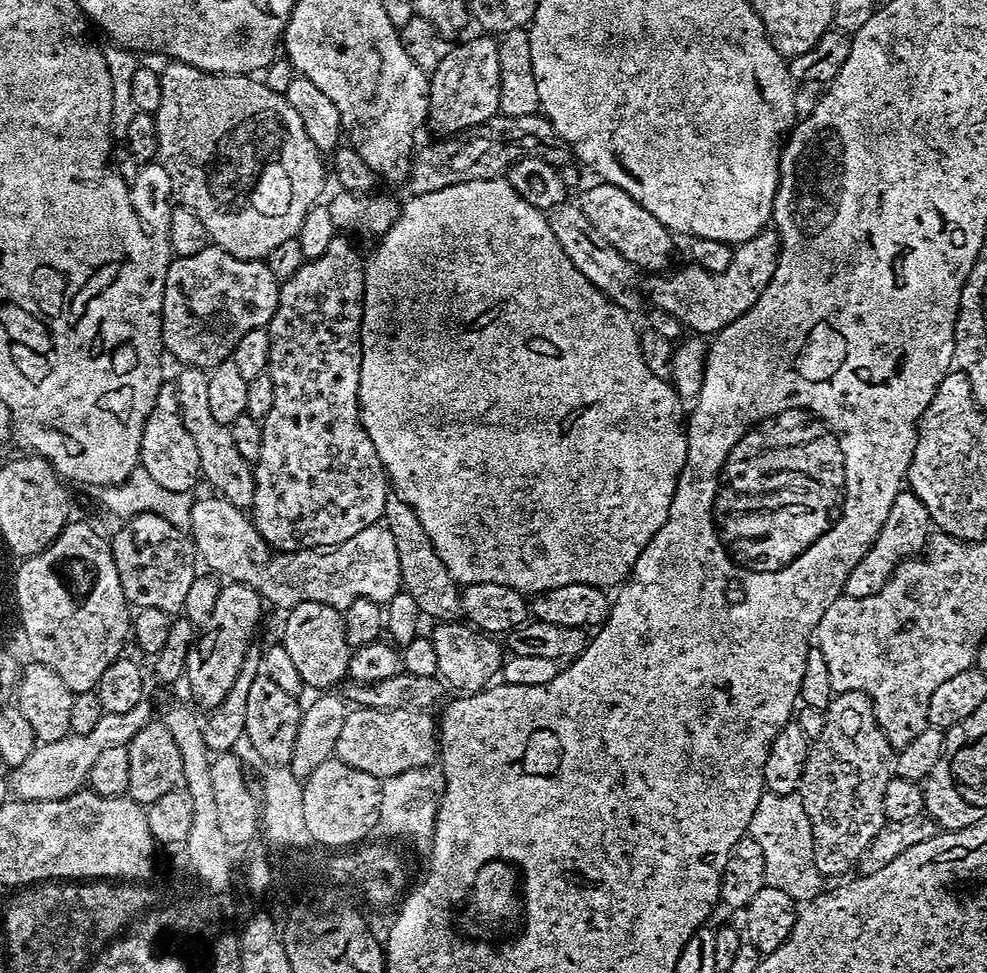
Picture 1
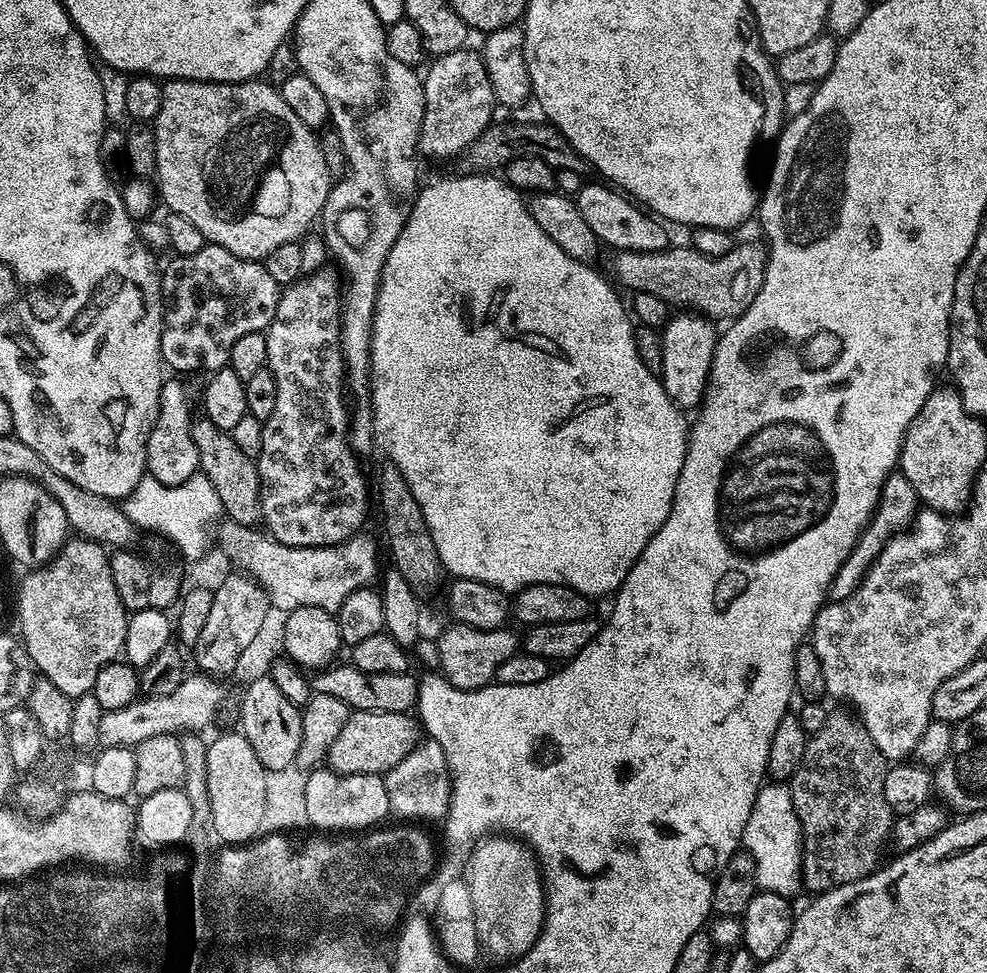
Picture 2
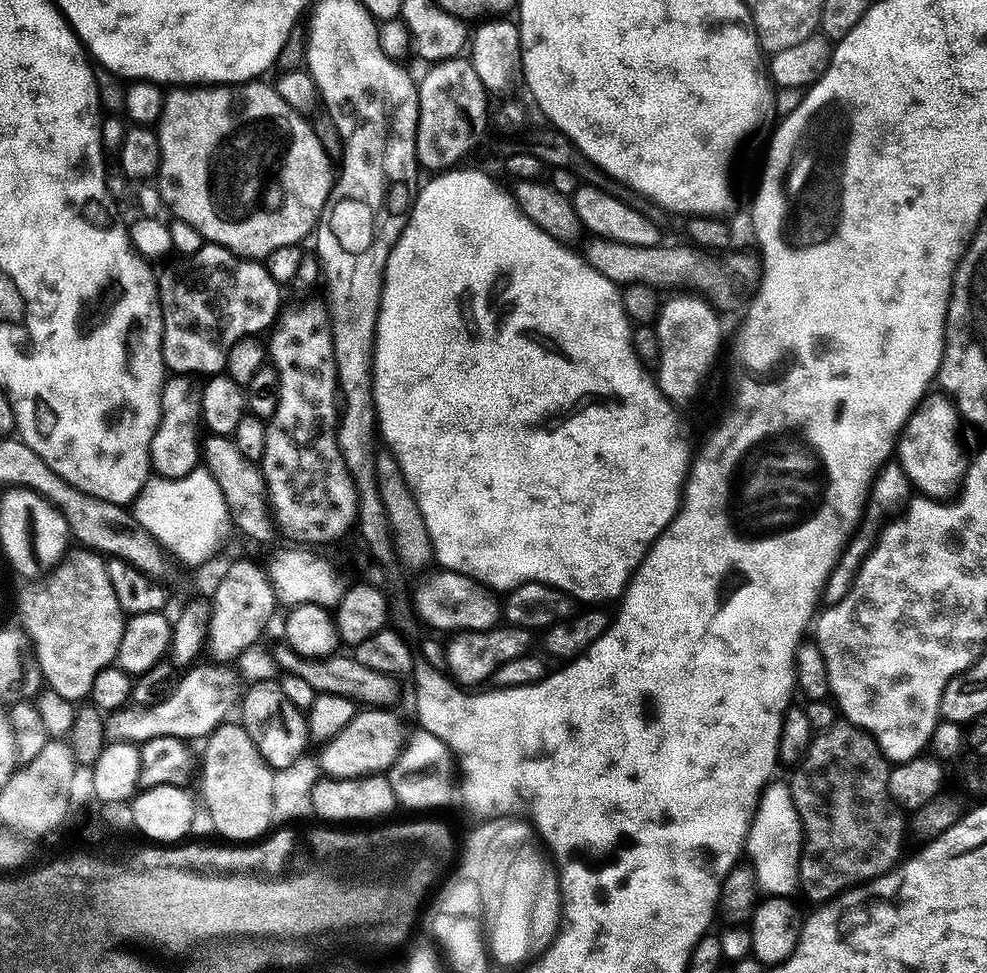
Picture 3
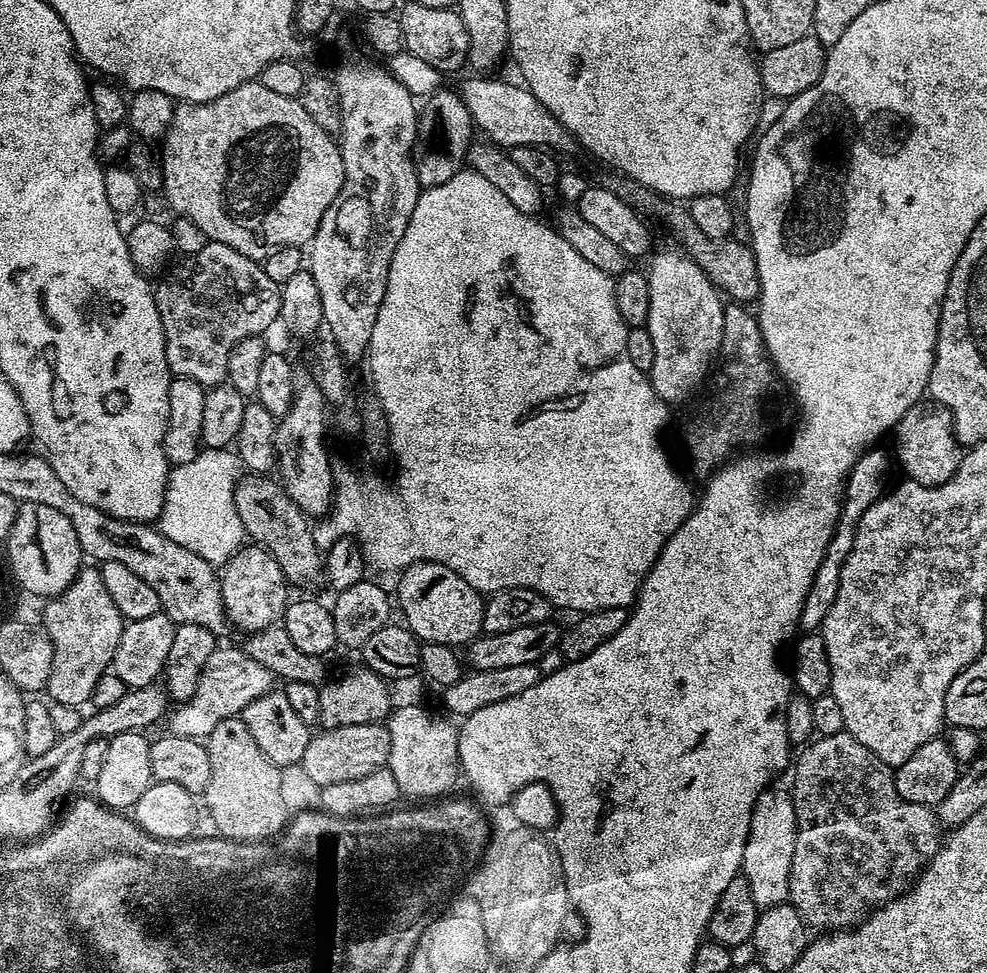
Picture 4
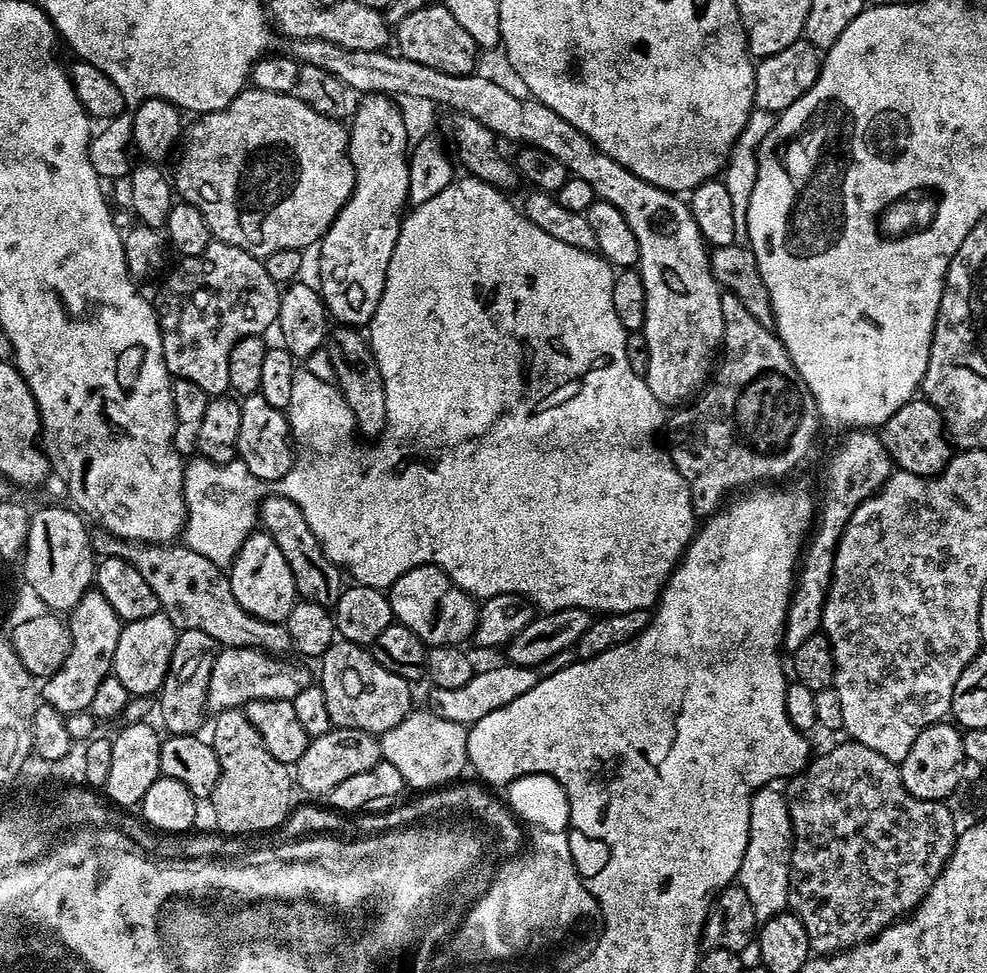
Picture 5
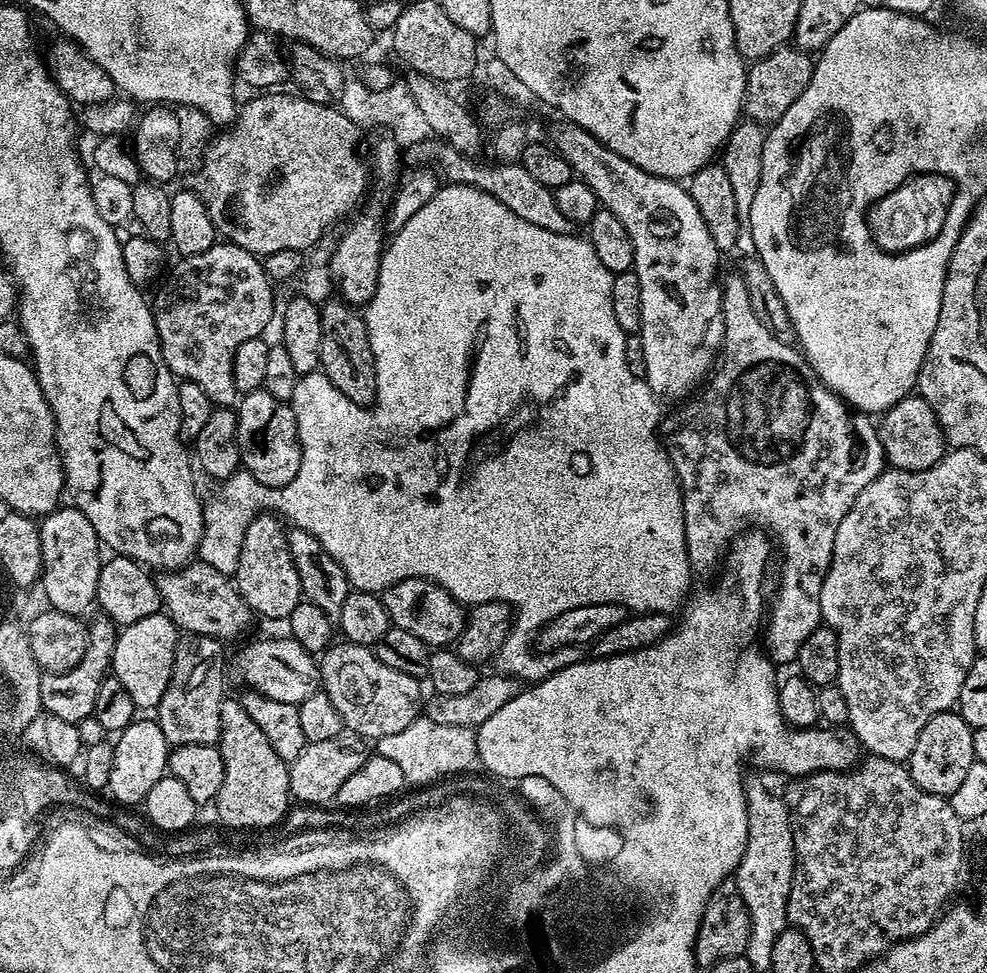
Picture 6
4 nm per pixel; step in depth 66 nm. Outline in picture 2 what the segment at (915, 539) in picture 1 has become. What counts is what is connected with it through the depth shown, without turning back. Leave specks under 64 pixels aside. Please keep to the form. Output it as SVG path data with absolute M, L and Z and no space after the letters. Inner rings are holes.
M897 470L888 475L880 491L880 503L876 505L876 511L872 513L868 527L861 532L859 539L856 540L856 545L852 547L852 552L846 558L846 562L842 564L838 574L832 580L830 596L833 601L850 598L852 591L864 581L864 575L867 574L876 555L884 549L884 545L888 543L893 534L903 533L911 525L921 504L922 501L916 495L914 486L910 486L910 482L904 477L903 472Z

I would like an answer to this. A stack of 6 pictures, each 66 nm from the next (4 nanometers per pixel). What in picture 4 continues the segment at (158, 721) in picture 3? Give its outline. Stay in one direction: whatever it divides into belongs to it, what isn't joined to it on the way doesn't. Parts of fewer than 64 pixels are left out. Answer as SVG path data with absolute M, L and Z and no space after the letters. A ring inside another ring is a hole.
M217 647L210 654L199 675L199 686L187 701L179 703L171 711L168 721L168 730L180 737L194 737L205 739L218 722L226 718L239 716L242 709L262 694L273 689L274 677L272 672L250 658L241 647L224 648Z

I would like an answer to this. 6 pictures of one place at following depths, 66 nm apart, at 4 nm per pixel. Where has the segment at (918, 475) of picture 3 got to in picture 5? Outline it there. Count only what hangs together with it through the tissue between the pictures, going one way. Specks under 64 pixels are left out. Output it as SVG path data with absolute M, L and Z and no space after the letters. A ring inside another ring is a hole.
M913 398L894 410L894 414L890 414L888 421L879 429L878 435L893 465L901 472L934 477L948 465L954 455L940 411L923 398Z

